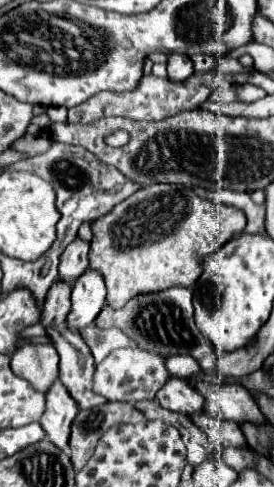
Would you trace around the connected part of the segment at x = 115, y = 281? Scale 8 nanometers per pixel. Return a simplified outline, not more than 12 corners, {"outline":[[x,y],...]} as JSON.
{"outline":[[152,184],[92,226],[112,308],[192,286],[246,226],[238,208]]}

